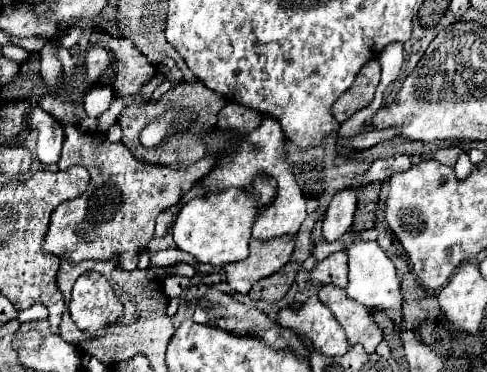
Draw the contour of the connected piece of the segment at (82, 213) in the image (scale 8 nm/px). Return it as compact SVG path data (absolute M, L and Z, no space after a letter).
M63 126L63 130L65 142L59 169L85 166L91 174L91 182L77 200L63 202L55 208L49 232L43 240L43 250L57 258L69 258L69 262L117 258L117 266L131 272L137 268L141 248L153 238L157 214L177 204L193 184L215 166L215 156L207 152L199 162L189 166L189 170L169 170L157 164L139 162L121 142L113 144L103 134L85 134L77 126Z

